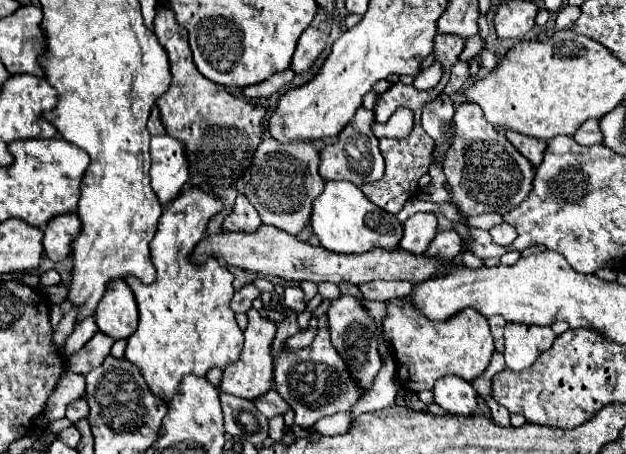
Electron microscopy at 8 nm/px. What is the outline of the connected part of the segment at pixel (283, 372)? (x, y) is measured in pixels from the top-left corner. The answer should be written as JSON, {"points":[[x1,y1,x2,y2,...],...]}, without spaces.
{"points":[[319,323,319,327,321,327,321,335,317,335,311,347,295,353,283,349,283,355,275,359,275,371,273,371,275,389,295,411,295,423,303,429,311,427,321,417,335,415,339,411,351,411,361,397,361,387,351,377,347,363,333,349,329,341,327,323]]}

